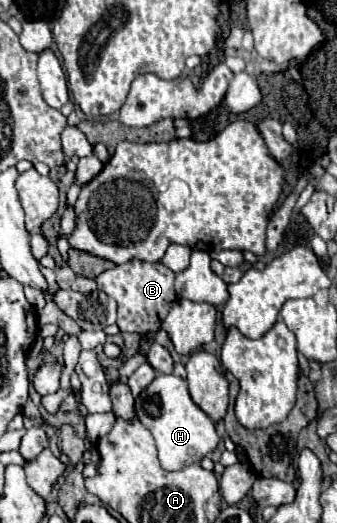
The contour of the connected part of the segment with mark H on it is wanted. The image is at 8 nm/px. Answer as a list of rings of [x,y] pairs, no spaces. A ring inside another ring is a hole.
[[[159,374],[135,400],[135,412],[139,422],[153,434],[159,462],[165,470],[181,470],[201,462],[201,458],[217,448],[215,422],[191,400],[187,382],[175,374]]]

